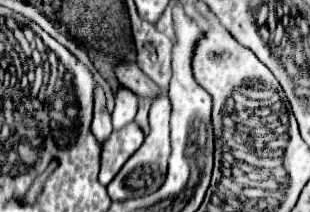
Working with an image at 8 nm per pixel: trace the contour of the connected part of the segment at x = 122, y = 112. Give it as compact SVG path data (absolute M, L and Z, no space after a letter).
M119 88L115 94L115 110L113 110L113 128L123 128L133 122L137 114L137 96L127 88Z

